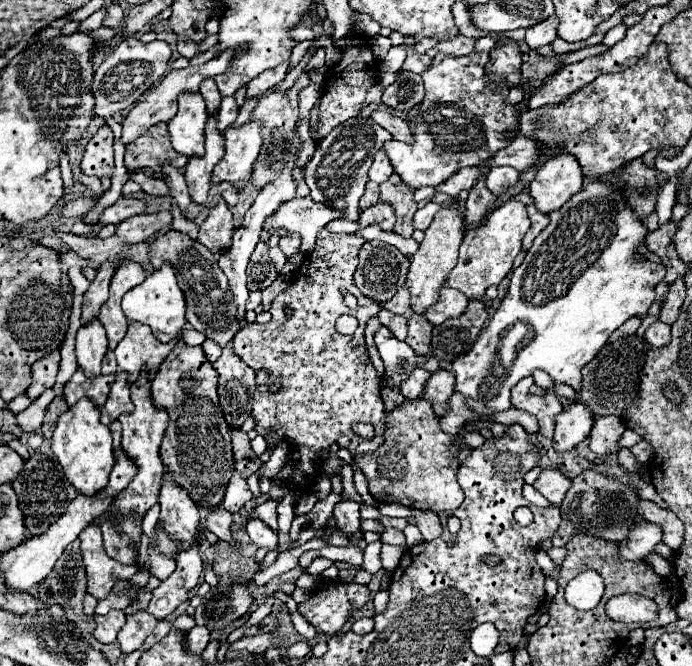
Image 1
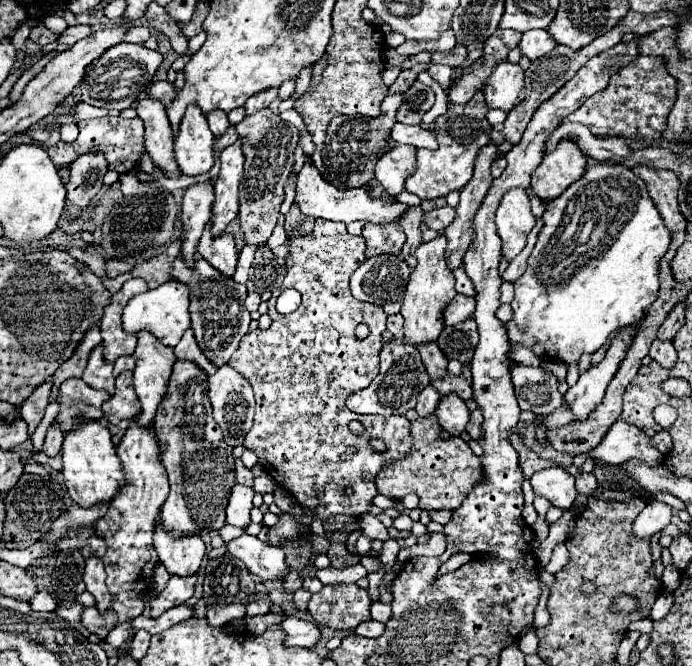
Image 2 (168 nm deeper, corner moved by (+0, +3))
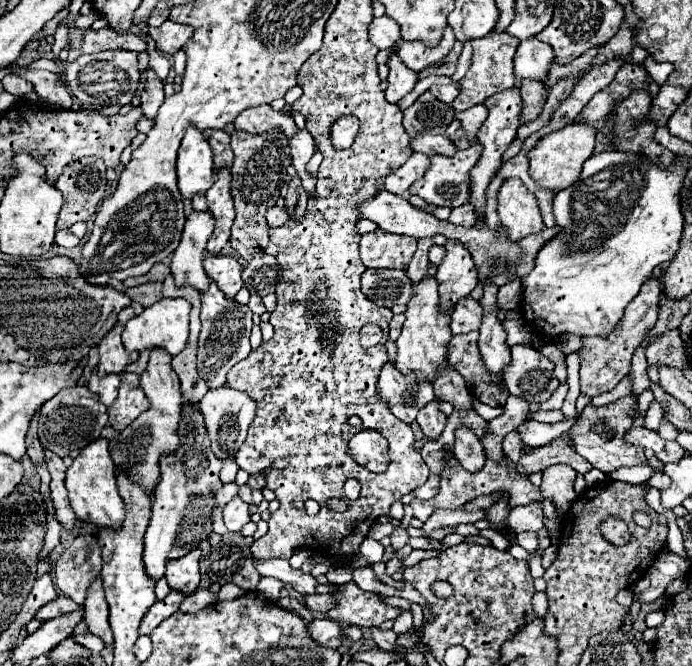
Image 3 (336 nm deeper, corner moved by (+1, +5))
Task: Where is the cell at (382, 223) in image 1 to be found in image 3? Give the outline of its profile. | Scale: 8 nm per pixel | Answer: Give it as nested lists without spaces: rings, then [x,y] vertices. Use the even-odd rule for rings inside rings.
[[[376,230],[360,240],[360,258],[366,268],[406,270],[416,252],[416,238]]]

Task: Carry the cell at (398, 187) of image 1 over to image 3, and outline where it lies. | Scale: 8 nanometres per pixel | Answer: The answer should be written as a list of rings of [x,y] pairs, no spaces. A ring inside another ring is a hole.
[[[426,238],[418,240],[418,250],[416,250],[416,254],[414,254],[414,258],[412,258],[412,262],[410,262],[408,270],[406,270],[408,278],[412,280],[412,284],[418,284],[420,280],[424,280],[428,264],[430,264],[428,262],[428,252],[430,252],[432,246],[434,246],[432,240],[426,240]]]

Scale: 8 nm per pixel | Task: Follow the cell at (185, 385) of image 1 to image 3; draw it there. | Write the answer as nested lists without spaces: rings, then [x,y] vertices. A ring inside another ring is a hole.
[[[184,406],[178,434],[182,438],[180,448],[160,462],[162,476],[152,498],[152,518],[144,542],[144,566],[146,574],[154,582],[164,576],[166,562],[186,556],[212,532],[212,492],[222,488],[222,482],[218,478],[222,460],[214,458],[202,414],[194,406]]]

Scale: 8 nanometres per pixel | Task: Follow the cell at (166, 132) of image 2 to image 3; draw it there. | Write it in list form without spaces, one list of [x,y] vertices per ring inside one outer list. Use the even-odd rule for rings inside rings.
[[[152,68],[146,70],[146,80],[144,80],[144,90],[140,94],[142,98],[142,114],[146,118],[156,118],[156,112],[160,108],[160,104],[164,102],[164,82],[156,76],[156,72]]]

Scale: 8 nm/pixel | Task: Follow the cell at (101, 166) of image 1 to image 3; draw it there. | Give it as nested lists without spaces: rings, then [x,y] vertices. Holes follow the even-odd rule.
[[[96,158],[80,162],[80,164],[70,162],[60,174],[60,178],[54,182],[54,188],[60,190],[64,196],[64,204],[58,216],[58,228],[70,228],[74,222],[80,222],[80,220],[88,222],[94,216],[106,192],[106,166],[102,160],[96,160]]]

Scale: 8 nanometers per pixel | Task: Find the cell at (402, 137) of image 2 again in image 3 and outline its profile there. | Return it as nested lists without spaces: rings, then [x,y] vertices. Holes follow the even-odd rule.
[[[422,134],[422,138],[414,138],[410,142],[412,150],[434,156],[434,154],[442,154],[442,156],[454,156],[456,154],[456,146],[450,138],[446,136],[434,136],[434,134]]]

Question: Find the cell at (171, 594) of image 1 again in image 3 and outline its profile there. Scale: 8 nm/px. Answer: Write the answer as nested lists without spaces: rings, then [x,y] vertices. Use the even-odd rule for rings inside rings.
[[[174,590],[174,592],[170,592],[170,594],[166,596],[166,600],[156,602],[156,604],[146,612],[146,616],[142,618],[142,622],[140,622],[140,634],[146,634],[146,636],[148,636],[162,620],[166,620],[168,616],[172,616],[172,614],[178,610],[178,606],[182,604],[184,598],[186,598],[184,594],[178,594],[178,592]]]

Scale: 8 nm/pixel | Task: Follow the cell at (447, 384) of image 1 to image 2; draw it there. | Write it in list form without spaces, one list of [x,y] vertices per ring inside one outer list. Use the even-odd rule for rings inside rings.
[[[449,392],[449,394],[441,396],[435,416],[439,418],[439,424],[443,430],[457,436],[465,430],[465,424],[469,420],[469,410],[467,410],[465,402],[455,392]]]

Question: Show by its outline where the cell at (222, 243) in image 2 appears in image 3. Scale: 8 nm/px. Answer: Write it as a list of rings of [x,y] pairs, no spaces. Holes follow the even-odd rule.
[[[210,254],[204,256],[204,270],[212,282],[218,284],[218,288],[226,294],[226,298],[234,298],[238,290],[242,288],[242,266],[230,258],[222,256],[214,258]]]

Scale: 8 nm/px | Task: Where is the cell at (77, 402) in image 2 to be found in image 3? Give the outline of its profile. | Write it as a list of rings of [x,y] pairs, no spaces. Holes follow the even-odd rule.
[[[74,386],[74,388],[60,390],[50,402],[46,402],[40,408],[38,414],[40,414],[38,436],[40,436],[42,446],[46,450],[58,454],[60,458],[66,458],[72,452],[78,452],[84,446],[88,446],[90,442],[98,440],[102,428],[108,422],[106,406],[102,406],[102,402],[98,402],[98,398],[94,398],[94,394],[90,394],[90,390],[86,386]]]

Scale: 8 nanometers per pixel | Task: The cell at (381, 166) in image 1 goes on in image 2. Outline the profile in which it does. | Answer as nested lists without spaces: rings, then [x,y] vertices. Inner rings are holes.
[[[397,146],[385,152],[375,164],[375,178],[383,184],[385,192],[397,196],[405,186],[405,178],[415,170],[415,148]]]

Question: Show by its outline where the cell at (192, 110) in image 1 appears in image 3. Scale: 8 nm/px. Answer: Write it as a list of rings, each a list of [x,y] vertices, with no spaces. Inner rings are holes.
[[[188,128],[186,136],[182,138],[180,150],[178,150],[178,190],[184,198],[192,198],[196,194],[204,196],[206,190],[214,184],[214,168],[212,168],[212,154],[210,154],[210,146],[208,140],[202,136],[200,130],[196,128]]]

